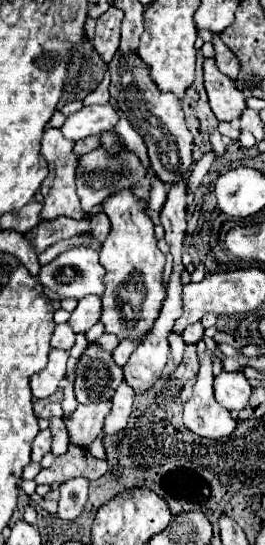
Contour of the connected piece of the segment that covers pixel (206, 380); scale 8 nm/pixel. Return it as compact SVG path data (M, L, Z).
M207 336L203 337L207 350L201 359L201 369L197 375L197 383L193 385L191 397L183 405L183 421L185 427L201 437L219 439L231 435L235 429L235 419L231 419L229 411L217 405L213 397L213 371L209 357L213 355L215 341Z

